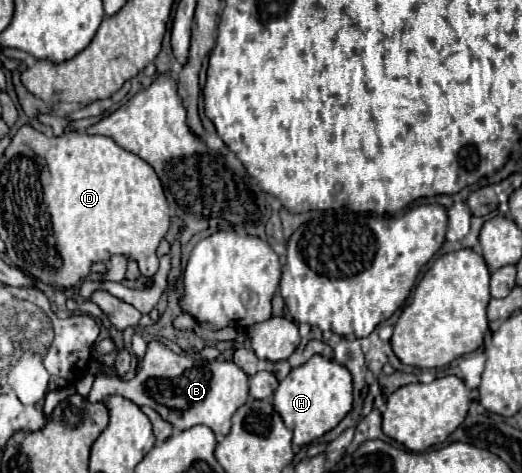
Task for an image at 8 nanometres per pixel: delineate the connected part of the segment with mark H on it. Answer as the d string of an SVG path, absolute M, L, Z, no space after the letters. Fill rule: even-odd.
M313 356L303 366L293 368L289 376L283 382L279 382L273 394L273 408L283 418L285 426L293 430L293 442L297 446L307 446L313 440L321 438L325 432L333 430L351 410L351 404L353 384L349 370L321 356Z

